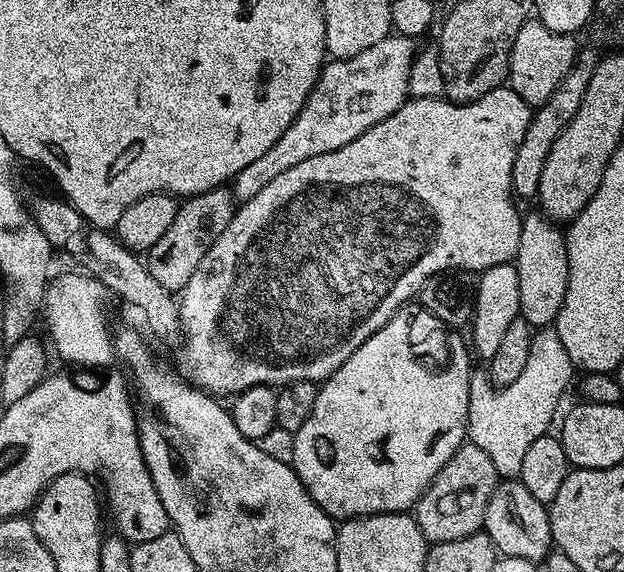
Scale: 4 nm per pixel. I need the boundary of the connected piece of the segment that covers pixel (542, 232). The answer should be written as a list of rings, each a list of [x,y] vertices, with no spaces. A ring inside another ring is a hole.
[[[534,211],[517,225],[517,240],[513,264],[521,287],[520,317],[532,327],[551,327],[558,319],[563,304],[569,301],[569,255],[564,230],[542,212]],[[560,229],[560,230],[559,230]],[[519,237],[519,242],[518,241]]]

